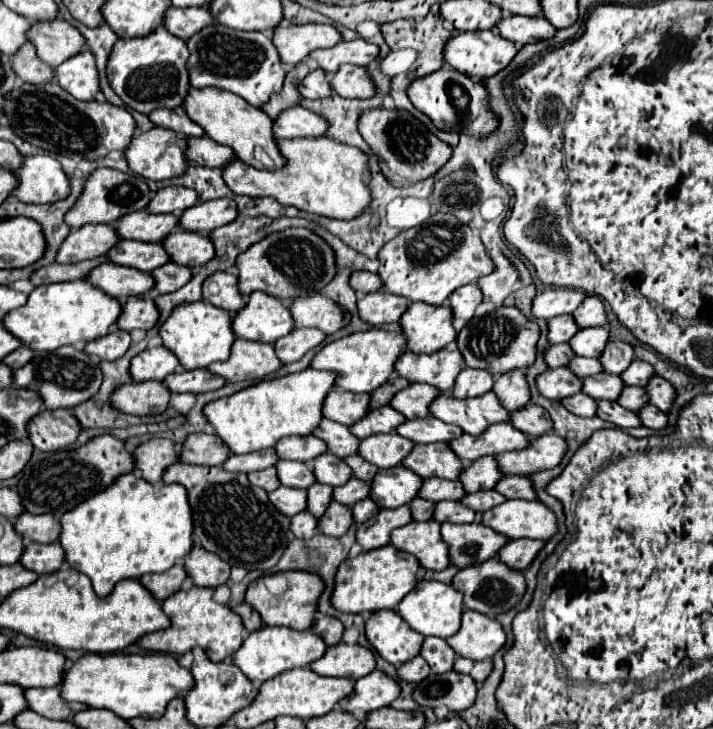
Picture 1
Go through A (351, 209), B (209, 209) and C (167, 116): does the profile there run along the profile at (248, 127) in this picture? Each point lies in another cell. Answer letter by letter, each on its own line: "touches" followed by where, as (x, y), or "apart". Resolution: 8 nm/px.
A: touches (267, 169)
B: apart
C: touches (194, 121)

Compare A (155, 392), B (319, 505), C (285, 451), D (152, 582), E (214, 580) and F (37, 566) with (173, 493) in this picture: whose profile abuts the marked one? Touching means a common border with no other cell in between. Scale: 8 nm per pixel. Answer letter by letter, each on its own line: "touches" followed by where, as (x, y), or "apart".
A: apart
B: apart
C: apart
D: touches (161, 571)
E: touches (189, 551)
F: touches (63, 552)

